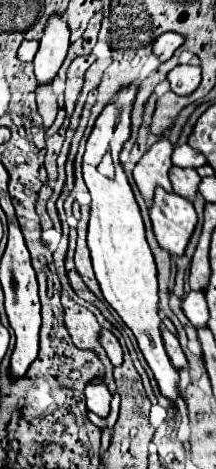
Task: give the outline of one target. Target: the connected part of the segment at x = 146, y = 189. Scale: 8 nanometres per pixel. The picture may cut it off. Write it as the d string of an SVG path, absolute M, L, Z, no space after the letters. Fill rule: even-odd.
M162 138L140 158L140 162L134 168L134 180L146 204L152 204L154 190L158 186L162 186L166 192L172 192L172 186L168 180L168 170L172 168L172 162L170 162L172 150L174 146L168 142L168 138Z

